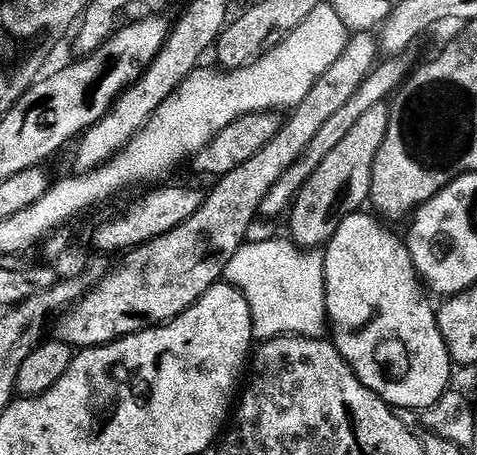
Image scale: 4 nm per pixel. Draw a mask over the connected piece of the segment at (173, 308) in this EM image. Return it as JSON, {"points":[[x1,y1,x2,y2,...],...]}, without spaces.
{"points":[[369,31,354,32,343,55,339,55,339,59,319,78,307,93,307,99,293,106,275,139,271,139,259,155,247,159,247,163,220,178,214,184,217,186,208,190,203,207,199,207,187,223,132,250,122,269,103,278,93,294,84,296,75,313,65,315,60,340,78,350,91,349,95,345,108,345,129,333,138,333,148,325,156,327,174,321,179,314,188,311,210,287,226,276,231,259,250,236,253,220,258,220,264,196,291,163,303,155,307,143,315,139,323,123,333,118,347,99,359,91,378,61,378,38]]}

